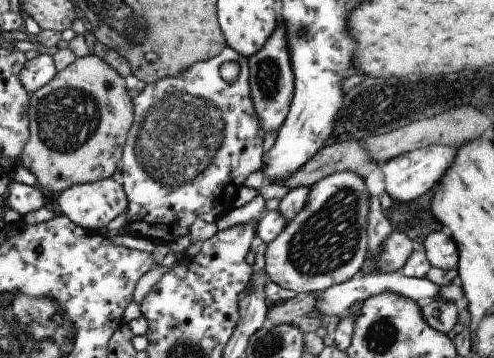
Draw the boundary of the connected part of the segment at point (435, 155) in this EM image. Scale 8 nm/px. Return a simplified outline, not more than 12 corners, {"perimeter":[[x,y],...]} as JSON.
{"perimeter":[[427,145],[386,160],[384,192],[411,202],[439,182],[456,154]]}

